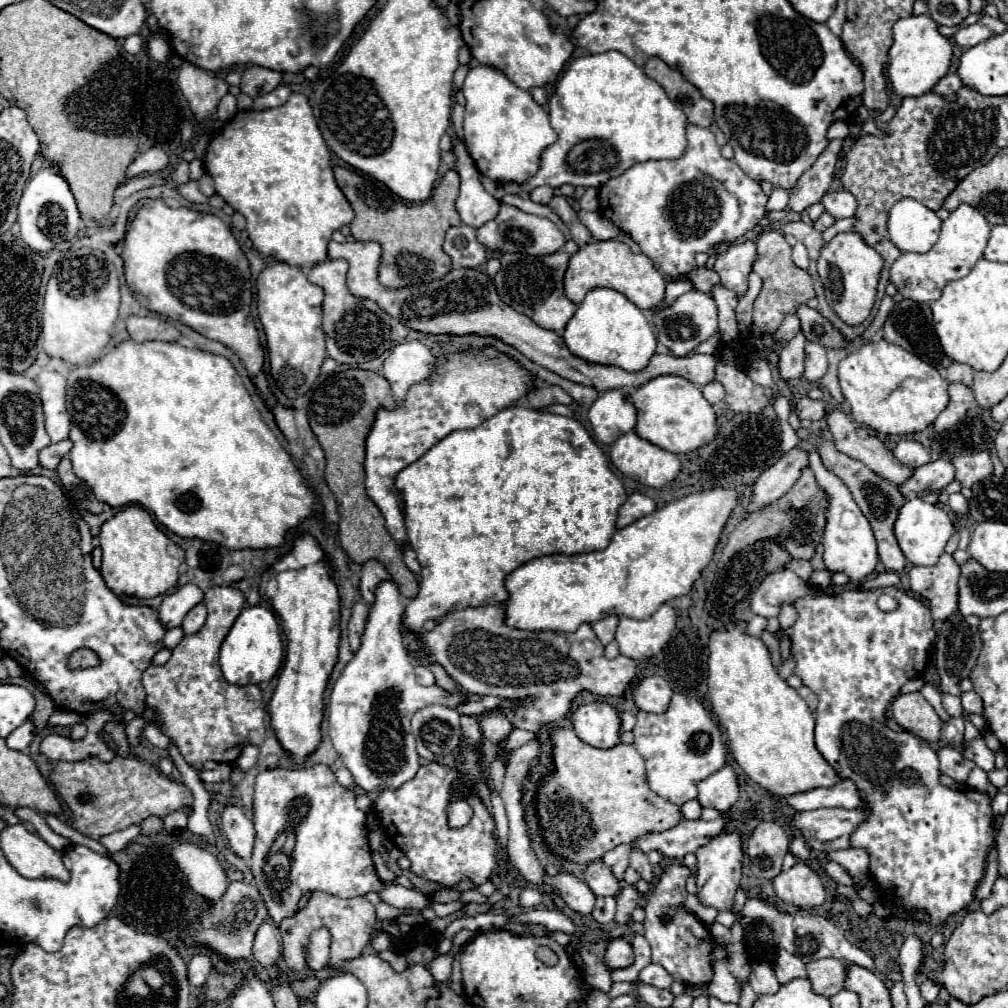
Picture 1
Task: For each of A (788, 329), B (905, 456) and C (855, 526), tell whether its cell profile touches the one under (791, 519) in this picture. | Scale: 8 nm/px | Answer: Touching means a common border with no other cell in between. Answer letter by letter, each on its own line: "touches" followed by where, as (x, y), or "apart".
A: apart
B: apart
C: touches (827, 497)

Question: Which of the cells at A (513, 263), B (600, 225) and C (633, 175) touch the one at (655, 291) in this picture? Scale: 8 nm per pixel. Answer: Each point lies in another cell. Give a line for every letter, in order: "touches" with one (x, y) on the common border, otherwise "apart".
A: touches (563, 285)
B: touches (603, 240)
C: touches (654, 265)

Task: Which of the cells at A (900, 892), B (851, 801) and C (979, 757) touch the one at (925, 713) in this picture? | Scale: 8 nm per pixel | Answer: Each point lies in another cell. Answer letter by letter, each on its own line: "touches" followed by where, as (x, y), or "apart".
A: touches (916, 736)
B: apart
C: apart

